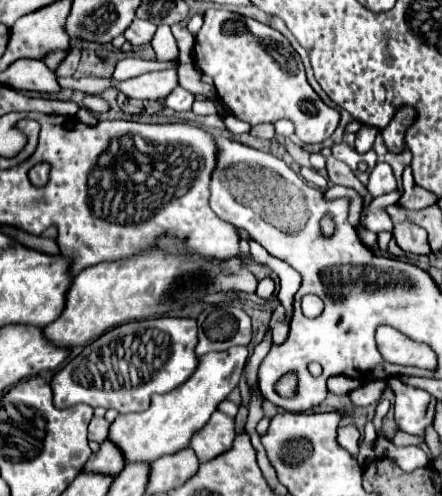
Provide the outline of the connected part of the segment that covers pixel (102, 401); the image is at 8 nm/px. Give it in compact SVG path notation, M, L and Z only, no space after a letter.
M149 318L121 324L83 348L65 368L55 372L51 388L57 408L89 404L91 408L115 408L119 414L143 412L151 394L167 394L181 386L197 368L193 348L197 324L191 318Z

